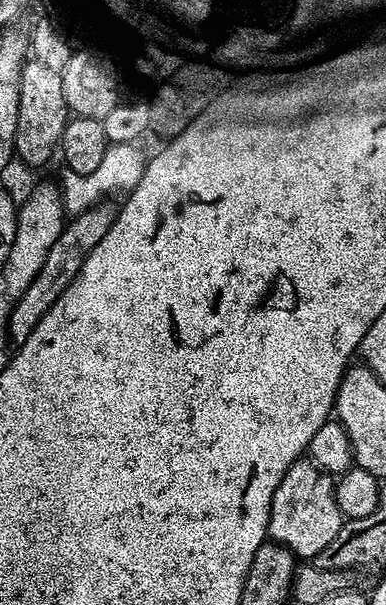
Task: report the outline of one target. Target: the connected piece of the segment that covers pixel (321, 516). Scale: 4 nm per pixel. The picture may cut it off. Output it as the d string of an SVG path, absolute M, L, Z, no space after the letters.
M299 459L280 479L276 495L272 495L270 518L266 532L269 540L291 551L298 559L316 559L340 531L343 515L336 507L335 478L318 469L308 459Z

